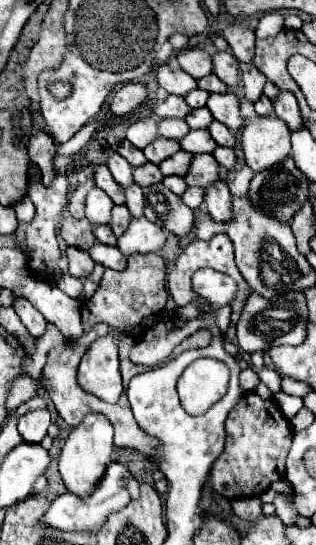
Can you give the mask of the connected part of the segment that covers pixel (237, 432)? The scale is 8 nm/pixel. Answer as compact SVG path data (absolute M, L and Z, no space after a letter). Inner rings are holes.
M255 391L245 393L229 413L225 431L225 449L209 473L209 483L219 495L227 499L257 497L269 489L273 481L285 479L285 459L291 447L293 431L289 419L281 413L273 397L261 399Z

